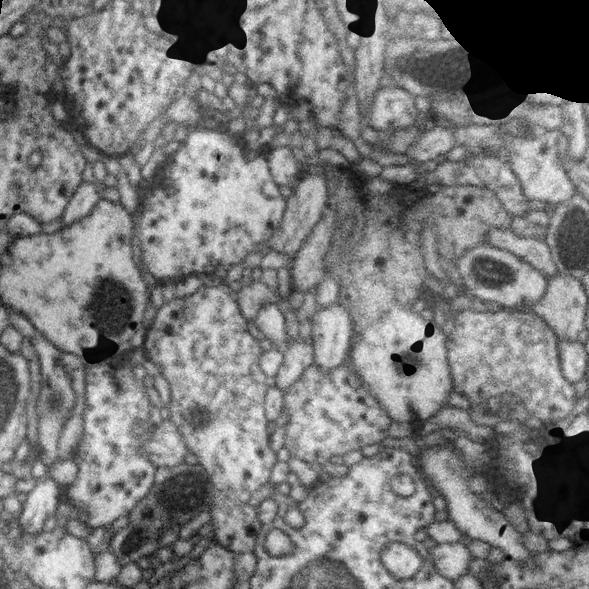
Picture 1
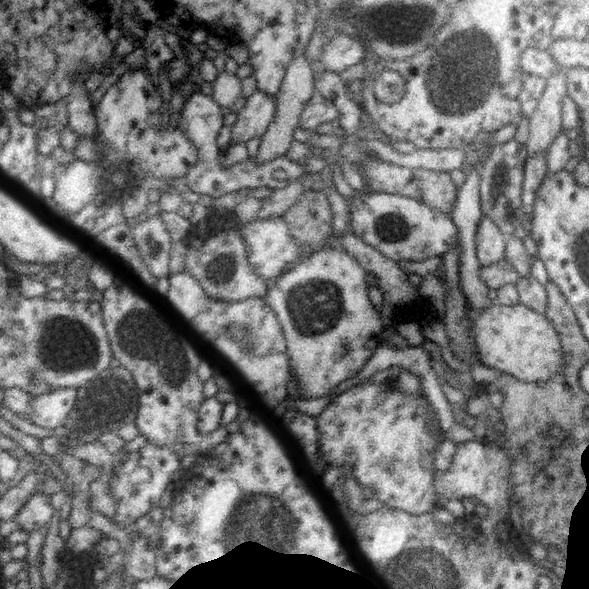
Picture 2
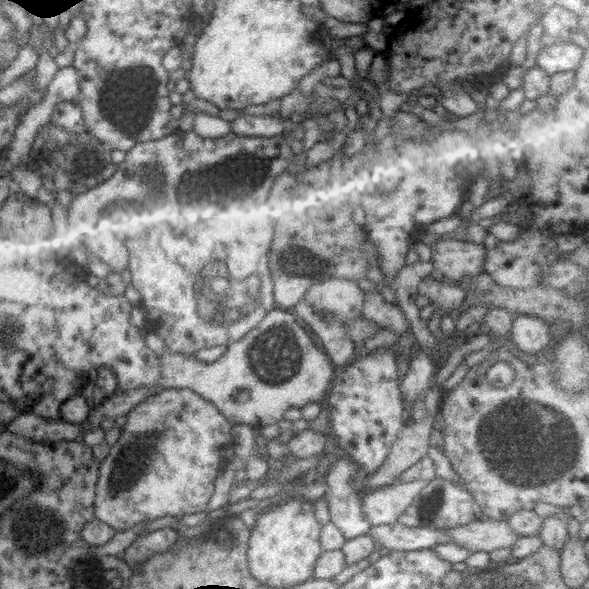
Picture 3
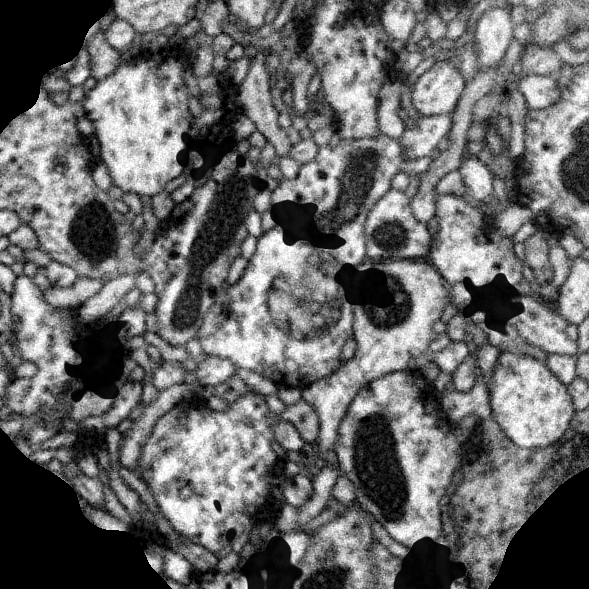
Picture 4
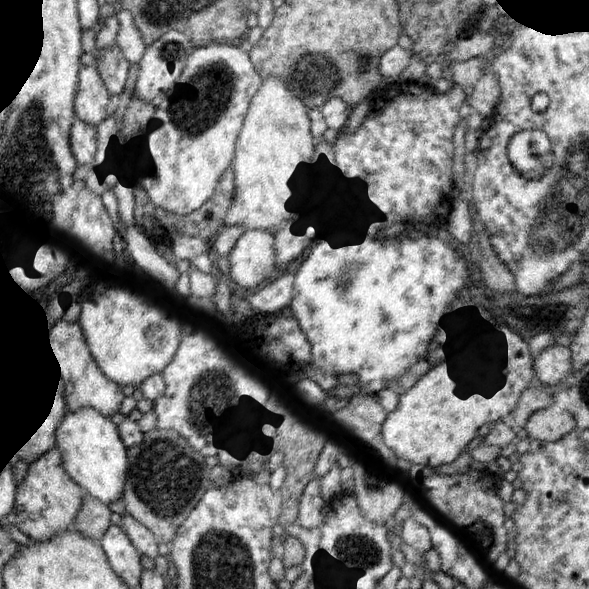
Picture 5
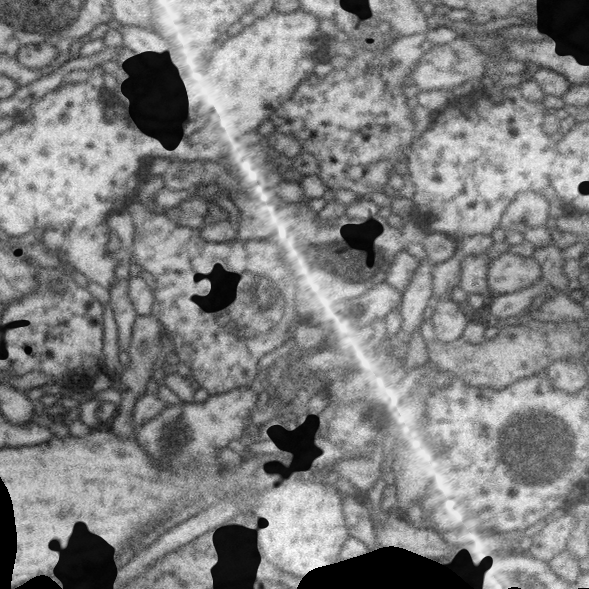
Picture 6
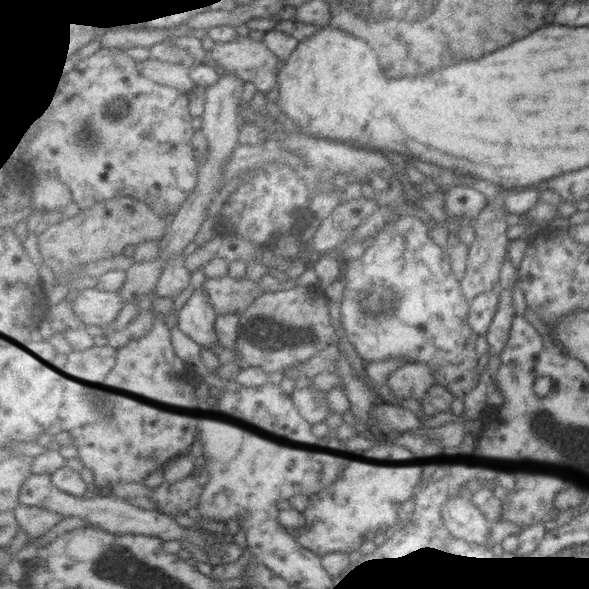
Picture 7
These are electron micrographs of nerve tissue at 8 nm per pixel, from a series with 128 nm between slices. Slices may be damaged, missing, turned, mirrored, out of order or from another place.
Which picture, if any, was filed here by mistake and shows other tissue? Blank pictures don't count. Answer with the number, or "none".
5

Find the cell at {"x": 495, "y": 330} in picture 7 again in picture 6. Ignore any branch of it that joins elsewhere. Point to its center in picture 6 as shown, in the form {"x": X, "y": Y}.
{"x": 125, "y": 315}

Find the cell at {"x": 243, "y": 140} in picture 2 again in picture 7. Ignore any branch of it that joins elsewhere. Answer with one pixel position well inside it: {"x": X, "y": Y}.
{"x": 98, "y": 307}

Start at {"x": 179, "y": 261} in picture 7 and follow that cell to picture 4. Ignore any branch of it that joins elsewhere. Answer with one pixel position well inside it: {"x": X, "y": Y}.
{"x": 478, "y": 178}

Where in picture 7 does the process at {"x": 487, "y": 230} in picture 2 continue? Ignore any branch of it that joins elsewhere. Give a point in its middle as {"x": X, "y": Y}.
{"x": 178, "y": 75}

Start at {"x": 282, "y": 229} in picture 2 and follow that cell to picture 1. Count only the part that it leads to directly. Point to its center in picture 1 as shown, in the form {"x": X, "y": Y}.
{"x": 332, "y": 328}

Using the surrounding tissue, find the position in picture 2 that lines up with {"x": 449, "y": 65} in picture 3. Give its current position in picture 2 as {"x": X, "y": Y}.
{"x": 68, "y": 50}

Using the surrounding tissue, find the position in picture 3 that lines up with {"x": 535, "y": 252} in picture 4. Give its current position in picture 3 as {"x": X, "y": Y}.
{"x": 406, "y": 441}

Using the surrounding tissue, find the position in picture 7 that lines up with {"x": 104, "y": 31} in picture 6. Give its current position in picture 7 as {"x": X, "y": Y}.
{"x": 523, "y": 549}

